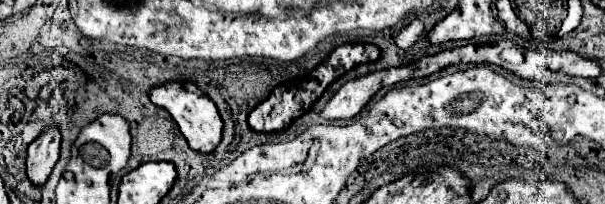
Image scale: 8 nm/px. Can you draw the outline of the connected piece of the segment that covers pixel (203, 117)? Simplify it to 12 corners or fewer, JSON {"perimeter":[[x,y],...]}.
{"perimeter":[[173,81],[149,97],[193,151],[221,143],[223,121],[197,85]]}

